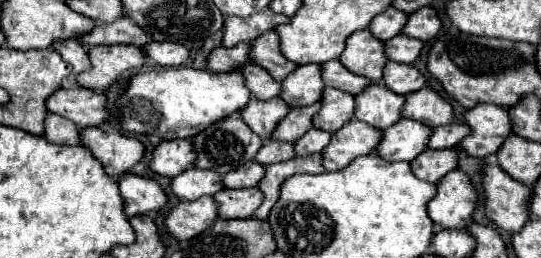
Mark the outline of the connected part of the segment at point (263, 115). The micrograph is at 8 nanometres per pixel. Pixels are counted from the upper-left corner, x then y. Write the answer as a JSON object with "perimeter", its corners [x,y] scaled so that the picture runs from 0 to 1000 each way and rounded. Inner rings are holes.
{"perimeter":[[[466,380],[462,403],[444,434],[444,450],[484,543],[499,543],[506,496],[532,434],[536,411],[521,380],[506,380],[492,395]]]}

